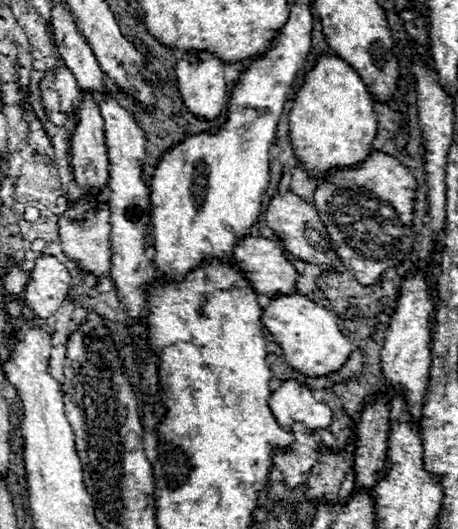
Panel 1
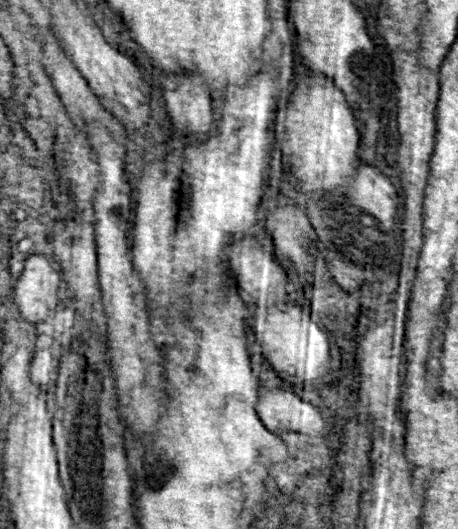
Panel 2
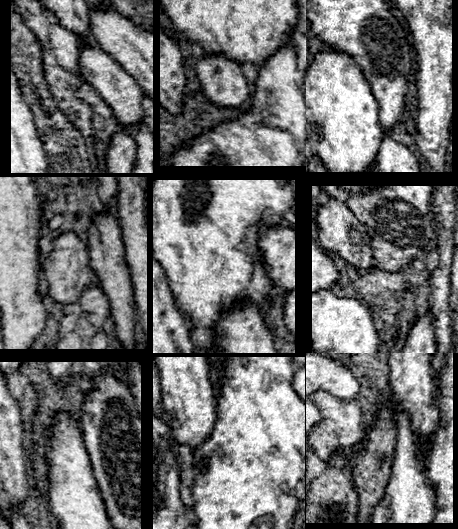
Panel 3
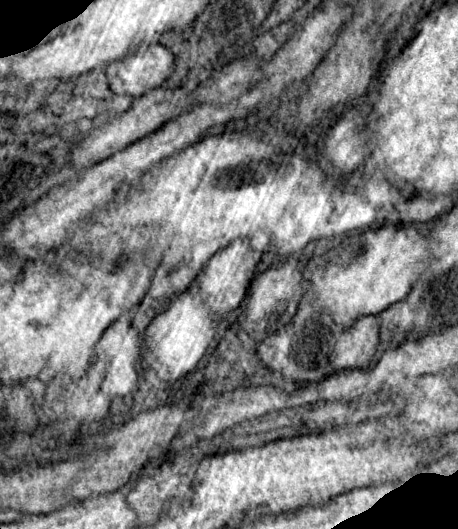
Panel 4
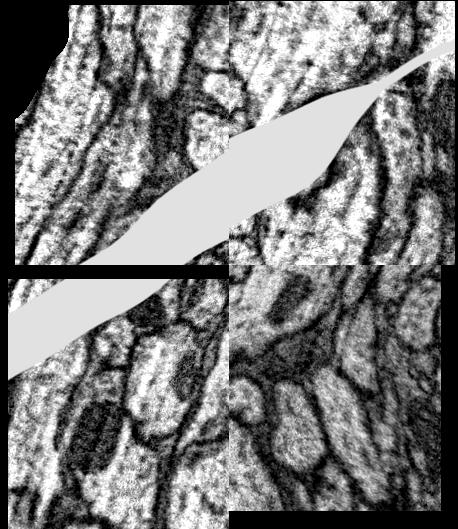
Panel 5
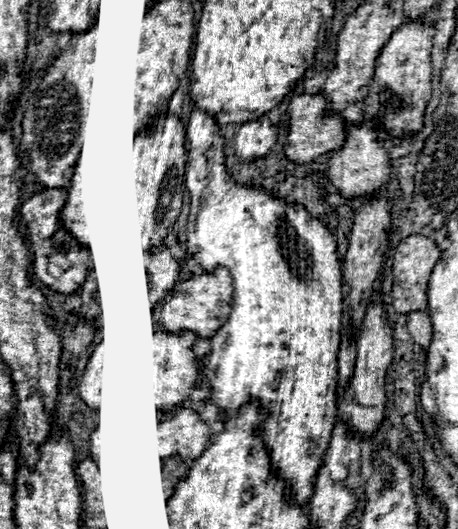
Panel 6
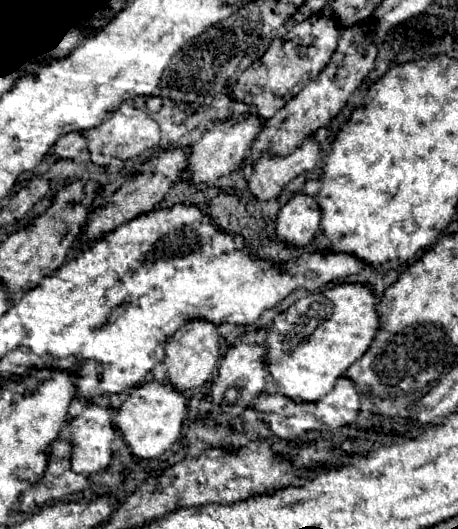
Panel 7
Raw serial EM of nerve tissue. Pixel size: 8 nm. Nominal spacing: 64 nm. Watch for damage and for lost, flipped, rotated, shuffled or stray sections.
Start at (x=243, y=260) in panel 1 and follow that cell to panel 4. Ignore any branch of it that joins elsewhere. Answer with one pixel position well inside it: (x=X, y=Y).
(x=222, y=282)

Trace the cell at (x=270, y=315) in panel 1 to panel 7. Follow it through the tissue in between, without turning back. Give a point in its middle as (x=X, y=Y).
(x=149, y=420)

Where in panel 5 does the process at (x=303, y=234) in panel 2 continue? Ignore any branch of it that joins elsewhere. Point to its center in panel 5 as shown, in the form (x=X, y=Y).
(x=203, y=301)

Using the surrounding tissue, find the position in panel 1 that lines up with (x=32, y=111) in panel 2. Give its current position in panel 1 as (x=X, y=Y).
(x=52, y=106)

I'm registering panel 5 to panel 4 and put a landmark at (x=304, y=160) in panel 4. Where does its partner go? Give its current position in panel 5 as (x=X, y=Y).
(x=256, y=367)

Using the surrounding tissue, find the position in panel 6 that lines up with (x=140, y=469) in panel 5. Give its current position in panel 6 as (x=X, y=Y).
(x=168, y=62)

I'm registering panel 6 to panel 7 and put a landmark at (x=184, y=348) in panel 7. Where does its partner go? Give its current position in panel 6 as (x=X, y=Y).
(x=203, y=319)

